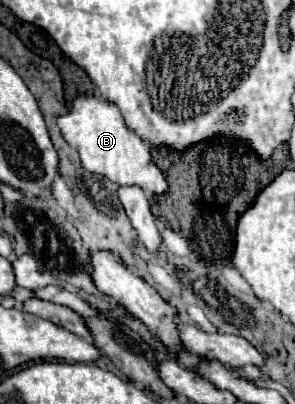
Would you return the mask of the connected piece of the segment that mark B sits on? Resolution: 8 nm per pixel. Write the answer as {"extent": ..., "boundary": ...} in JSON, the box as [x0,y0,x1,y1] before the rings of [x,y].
{"extent":[58,96,168,196],"boundary":[[[78,96],[68,114],[58,118],[58,128],[66,144],[78,150],[80,162],[88,172],[100,174],[118,186],[140,186],[154,196],[162,196],[168,190],[162,172],[152,162],[150,146],[132,134],[126,128],[120,110],[100,96]]]}

